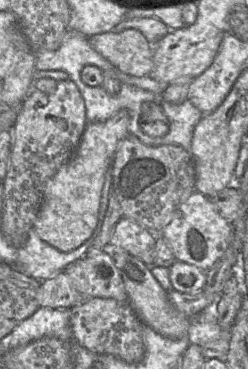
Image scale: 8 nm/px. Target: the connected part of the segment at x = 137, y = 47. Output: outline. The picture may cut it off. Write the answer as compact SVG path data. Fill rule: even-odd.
M135 29L93 35L89 43L117 70L136 77L151 74L153 50L144 35Z

